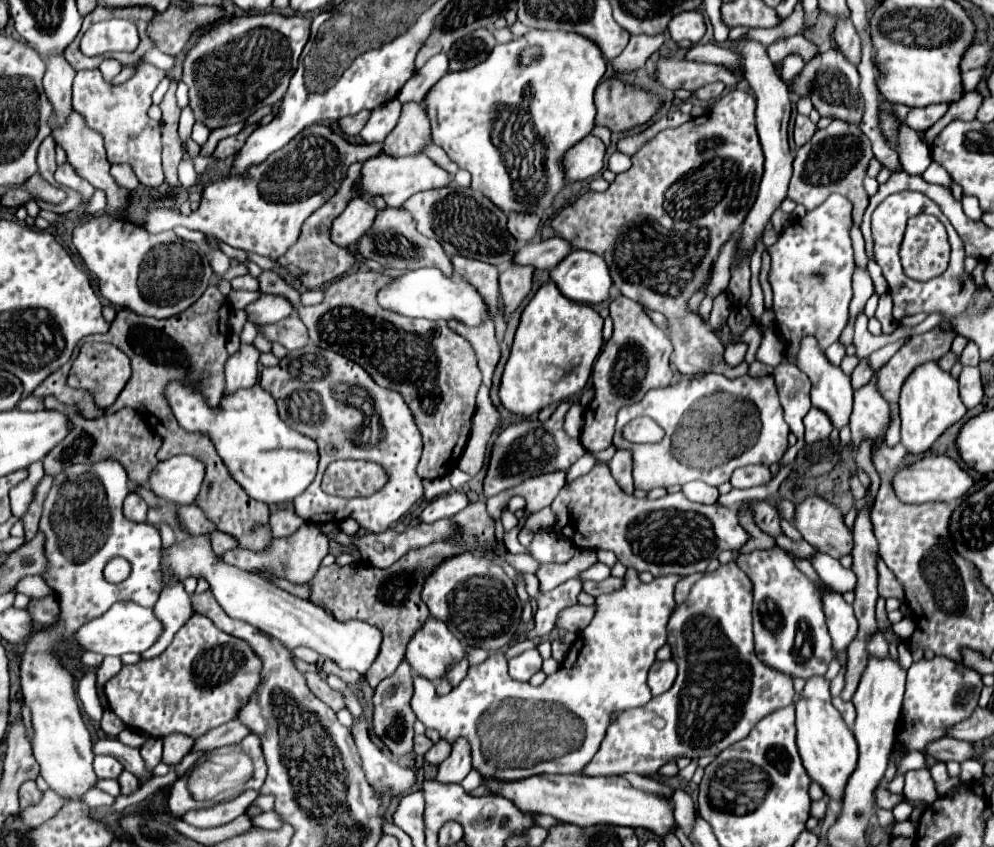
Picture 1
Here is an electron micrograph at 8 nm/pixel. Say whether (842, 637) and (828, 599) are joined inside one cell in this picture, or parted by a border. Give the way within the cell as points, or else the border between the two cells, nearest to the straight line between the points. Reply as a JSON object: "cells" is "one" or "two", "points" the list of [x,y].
{"cells":"one","points":[[840,617]]}

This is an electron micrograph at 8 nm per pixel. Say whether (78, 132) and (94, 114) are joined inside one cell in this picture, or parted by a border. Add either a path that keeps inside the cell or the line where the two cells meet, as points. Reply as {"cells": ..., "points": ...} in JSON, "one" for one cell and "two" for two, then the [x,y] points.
{"cells":"two","points":[[72,109],[84,116],[89,128],[103,135],[106,157],[112,165]]}

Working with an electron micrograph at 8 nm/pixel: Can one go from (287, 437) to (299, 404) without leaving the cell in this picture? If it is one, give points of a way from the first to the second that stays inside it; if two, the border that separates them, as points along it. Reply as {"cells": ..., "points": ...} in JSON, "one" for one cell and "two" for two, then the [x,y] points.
{"cells":"two","points":[[263,389],[269,392],[275,399],[279,416],[283,419],[283,422],[293,428],[293,430],[312,438],[317,443],[320,456],[319,462]]}

